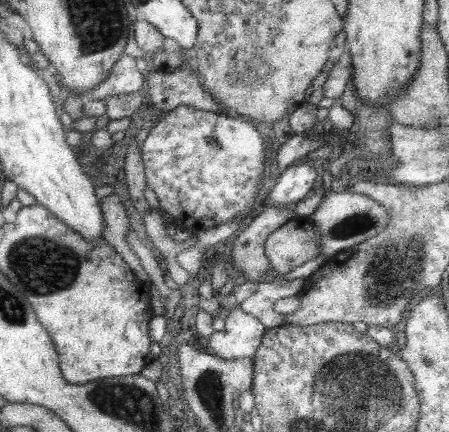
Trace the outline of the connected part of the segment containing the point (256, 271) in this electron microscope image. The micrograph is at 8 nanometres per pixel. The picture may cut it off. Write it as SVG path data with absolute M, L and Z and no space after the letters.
M264 207L244 228L232 244L228 263L241 270L244 280L263 282L270 262L264 254L264 242L269 234L296 216L292 207Z

